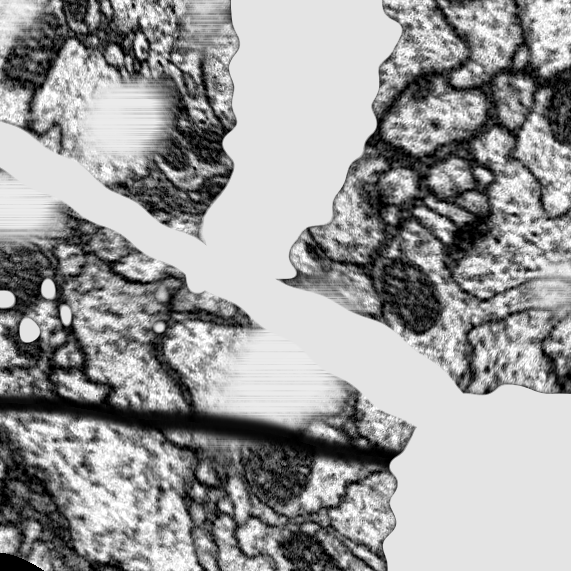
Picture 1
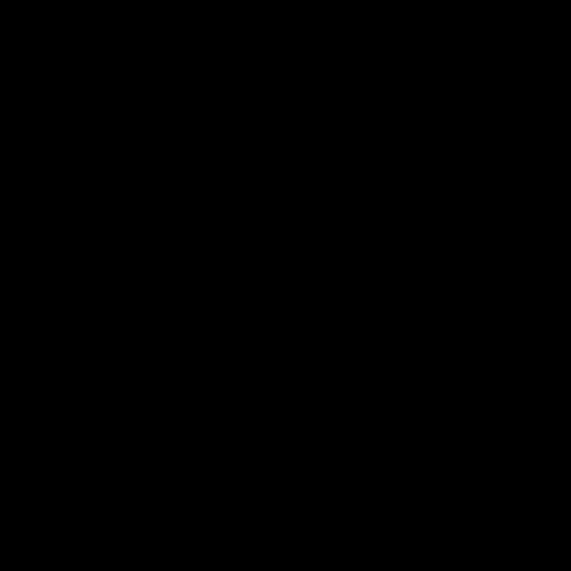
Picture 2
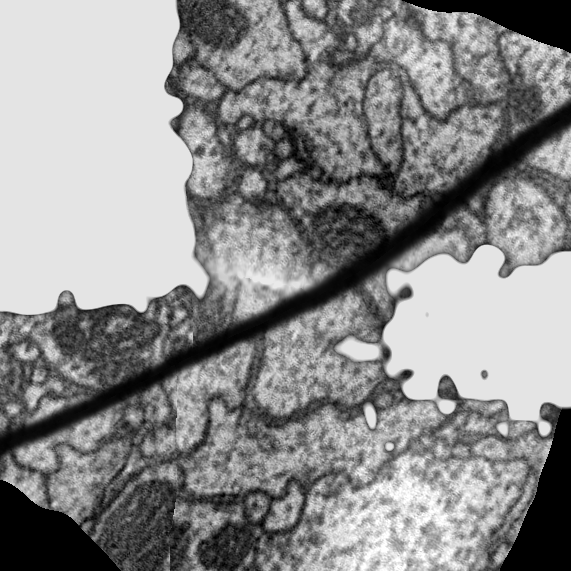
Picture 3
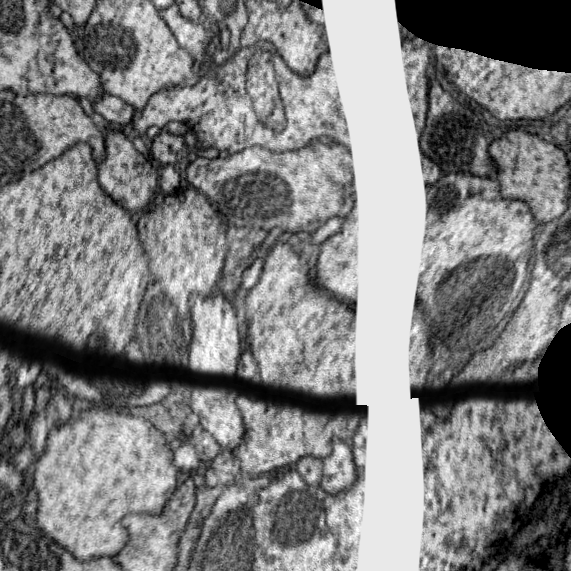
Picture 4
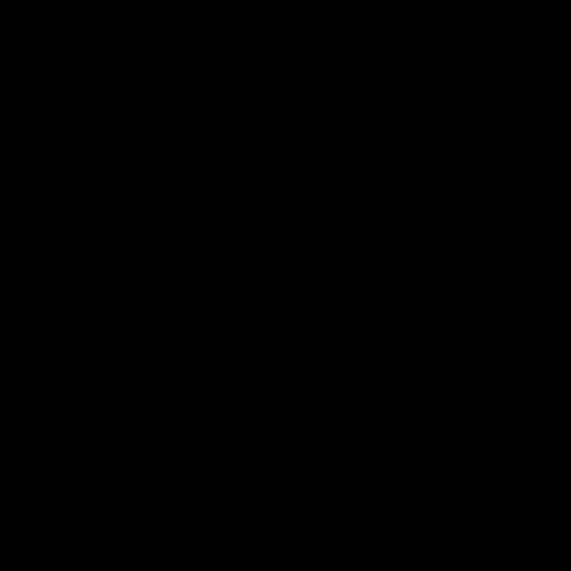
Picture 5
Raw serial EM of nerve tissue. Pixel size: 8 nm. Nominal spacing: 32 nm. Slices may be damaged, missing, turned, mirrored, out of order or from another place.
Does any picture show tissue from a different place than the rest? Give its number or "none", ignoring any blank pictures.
none

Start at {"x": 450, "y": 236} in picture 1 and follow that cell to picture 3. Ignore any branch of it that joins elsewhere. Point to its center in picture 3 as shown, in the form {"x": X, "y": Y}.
{"x": 287, "y": 166}

